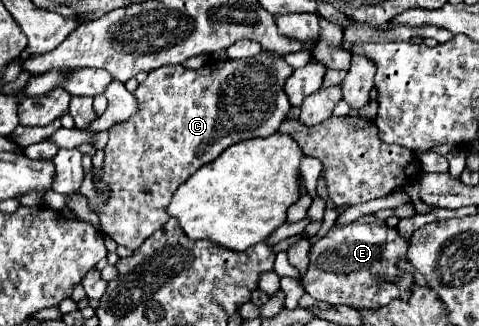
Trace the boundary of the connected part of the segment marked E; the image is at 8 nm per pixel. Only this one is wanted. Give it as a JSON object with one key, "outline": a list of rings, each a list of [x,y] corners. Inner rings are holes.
{"outline":[[[363,216],[343,228],[331,228],[327,236],[311,246],[311,262],[303,276],[303,286],[315,300],[325,300],[333,306],[345,304],[355,310],[377,310],[391,300],[407,300],[415,278],[411,272],[403,272],[397,264],[407,258],[409,242],[411,240],[401,236],[397,228],[389,228],[373,216]]]}

